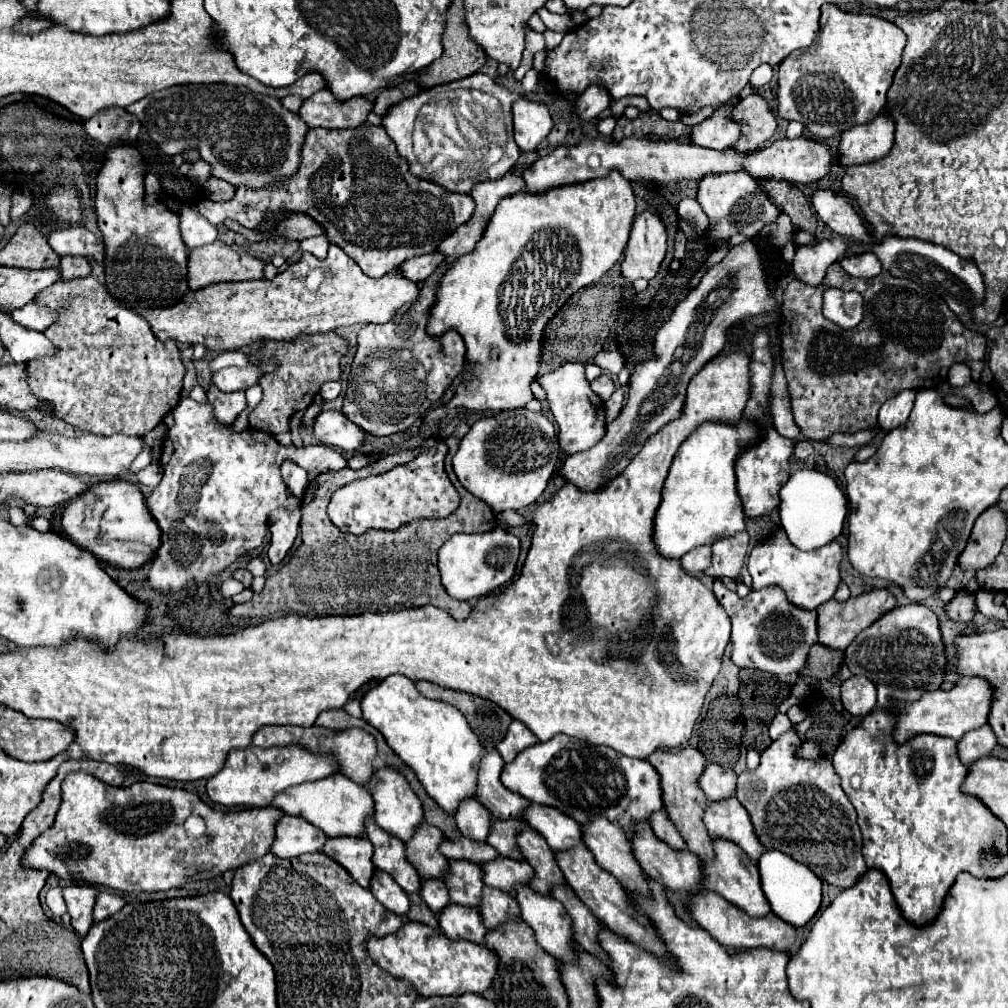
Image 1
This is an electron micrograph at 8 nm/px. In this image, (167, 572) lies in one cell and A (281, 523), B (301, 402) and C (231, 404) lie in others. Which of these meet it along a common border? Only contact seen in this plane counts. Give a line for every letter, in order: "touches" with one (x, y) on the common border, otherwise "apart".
A: touches (273, 512)
B: touches (261, 431)
C: touches (214, 416)

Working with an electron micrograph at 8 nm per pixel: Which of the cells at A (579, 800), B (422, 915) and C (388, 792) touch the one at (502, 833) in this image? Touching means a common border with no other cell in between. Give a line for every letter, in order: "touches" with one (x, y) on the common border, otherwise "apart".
A: apart
B: apart
C: apart

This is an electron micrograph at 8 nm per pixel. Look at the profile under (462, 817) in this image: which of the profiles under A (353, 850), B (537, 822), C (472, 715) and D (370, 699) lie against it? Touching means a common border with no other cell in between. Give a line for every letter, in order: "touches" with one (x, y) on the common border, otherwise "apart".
A: apart
B: apart
C: apart
D: touches (462, 801)

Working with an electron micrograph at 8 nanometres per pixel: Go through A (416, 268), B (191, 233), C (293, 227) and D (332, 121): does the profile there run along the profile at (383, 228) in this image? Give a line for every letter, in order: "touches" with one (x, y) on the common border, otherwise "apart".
A: touches (416, 256)
B: touches (205, 217)
C: touches (309, 216)
D: touches (335, 128)

